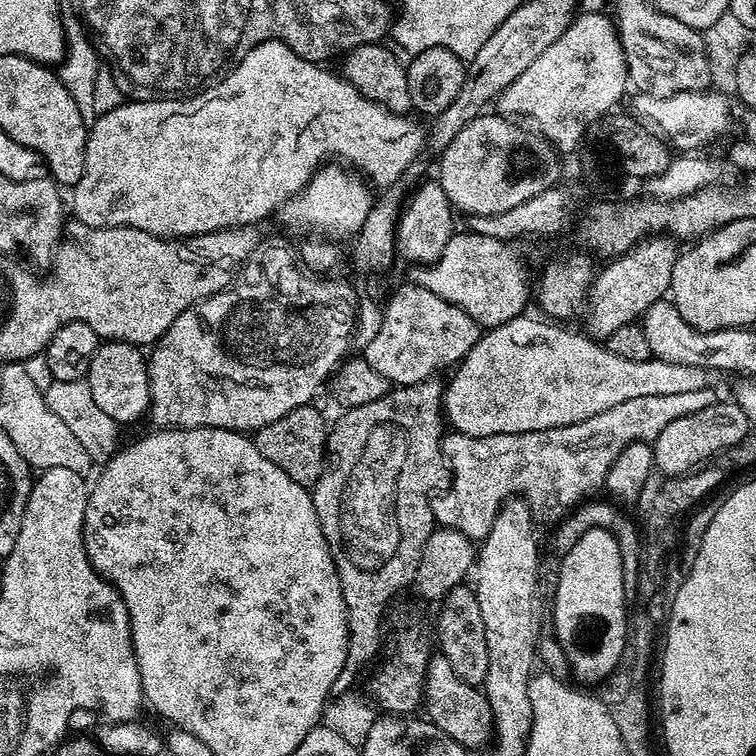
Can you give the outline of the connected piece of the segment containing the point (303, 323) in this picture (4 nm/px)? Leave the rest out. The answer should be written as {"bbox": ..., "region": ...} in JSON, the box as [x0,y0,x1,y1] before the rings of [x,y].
{"bbox":[147,238,357,433],"region":[[[268,238],[261,239],[256,245],[255,254],[243,261],[240,270],[241,272],[232,280],[232,289],[217,287],[197,304],[190,305],[186,311],[178,314],[178,318],[174,318],[170,330],[166,330],[166,334],[162,334],[159,340],[151,345],[150,355],[147,357],[150,382],[148,416],[156,428],[231,428],[233,432],[255,433],[257,428],[270,426],[270,422],[278,422],[282,414],[290,414],[290,410],[298,410],[298,406],[303,404],[312,404],[315,401],[316,391],[323,384],[325,387],[326,381],[335,373],[341,361],[349,355],[352,348],[352,332],[356,328],[357,309],[353,301],[352,304],[348,301],[346,285],[339,284],[336,280],[324,280],[328,278],[321,278],[316,274],[309,274],[298,263],[297,253],[295,256],[294,253],[288,252],[287,246],[282,241]]]}

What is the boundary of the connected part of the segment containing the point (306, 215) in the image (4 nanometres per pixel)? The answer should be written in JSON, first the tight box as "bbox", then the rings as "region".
{"bbox":[278,162,373,242],"region":[[[328,162],[316,169],[308,179],[308,185],[297,196],[290,197],[278,209],[278,217],[286,227],[296,232],[317,232],[317,237],[341,242],[355,237],[362,230],[362,222],[366,222],[366,214],[370,214],[373,202],[373,189],[355,171],[339,163]]]}

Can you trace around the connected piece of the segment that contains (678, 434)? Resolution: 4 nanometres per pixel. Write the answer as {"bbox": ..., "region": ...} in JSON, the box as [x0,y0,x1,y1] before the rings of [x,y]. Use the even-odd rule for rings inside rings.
{"bbox":[651,402,749,478],"region":[[[713,402],[706,406],[706,410],[696,410],[686,418],[674,418],[674,422],[670,422],[670,426],[664,427],[662,434],[651,441],[655,471],[660,471],[664,478],[686,476],[726,449],[738,446],[738,442],[745,440],[749,434],[748,415],[735,402]]]}

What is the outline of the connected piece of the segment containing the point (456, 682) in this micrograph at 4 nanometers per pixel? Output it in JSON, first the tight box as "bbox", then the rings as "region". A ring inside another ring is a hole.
{"bbox":[422,654,494,750],"region":[[[432,654],[428,657],[422,704],[425,709],[428,707],[427,719],[431,720],[434,726],[438,726],[438,730],[454,738],[454,742],[458,742],[463,748],[475,750],[493,739],[494,721],[488,699],[477,685],[462,682],[462,678],[454,674],[450,662],[446,662],[442,654]]]}

